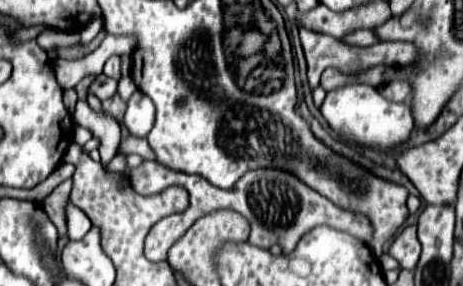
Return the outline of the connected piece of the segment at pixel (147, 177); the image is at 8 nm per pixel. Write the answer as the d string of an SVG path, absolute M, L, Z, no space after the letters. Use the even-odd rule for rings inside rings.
M144 160L140 166L130 170L130 184L138 194L158 194L168 186L184 186L190 192L190 206L180 212L180 214L172 214L162 218L160 222L156 222L144 242L144 256L152 262L160 262L166 260L166 254L170 250L170 246L204 214L210 214L218 208L232 208L240 214L244 214L250 220L250 242L260 246L260 248L268 248L274 244L282 246L282 252L292 252L296 242L314 226L320 224L328 224L332 228L338 230L346 230L352 236L370 242L372 240L372 226L370 220L364 214L356 214L350 210L344 210L332 202L328 202L328 198L322 198L322 194L318 194L316 190L312 190L310 186L304 186L300 182L300 178L296 178L294 174L288 174L286 170L272 170L272 168L264 168L264 170L250 170L248 174L244 174L234 188L230 190L222 190L212 186L206 178L196 176L196 174L184 174L184 172L176 172L176 170L168 170L162 164L154 162L154 160Z

